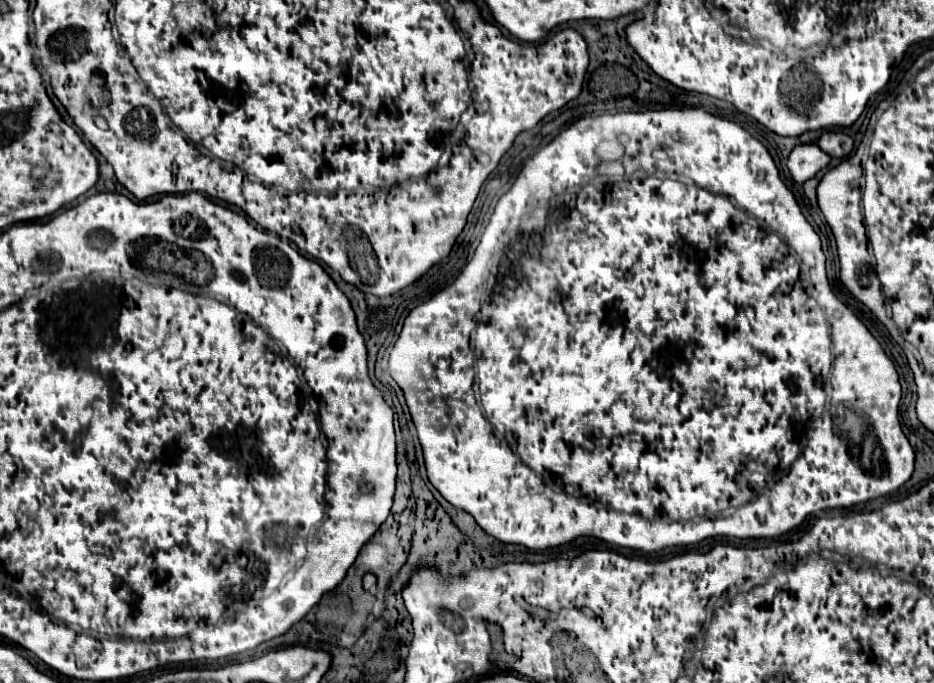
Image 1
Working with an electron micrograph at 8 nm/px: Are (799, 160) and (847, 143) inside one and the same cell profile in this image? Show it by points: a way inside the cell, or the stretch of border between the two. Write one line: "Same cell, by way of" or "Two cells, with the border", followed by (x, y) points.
Two cells, with the border (816, 142), (819, 145), (819, 148), (825, 154), (828, 154), (833, 159)

